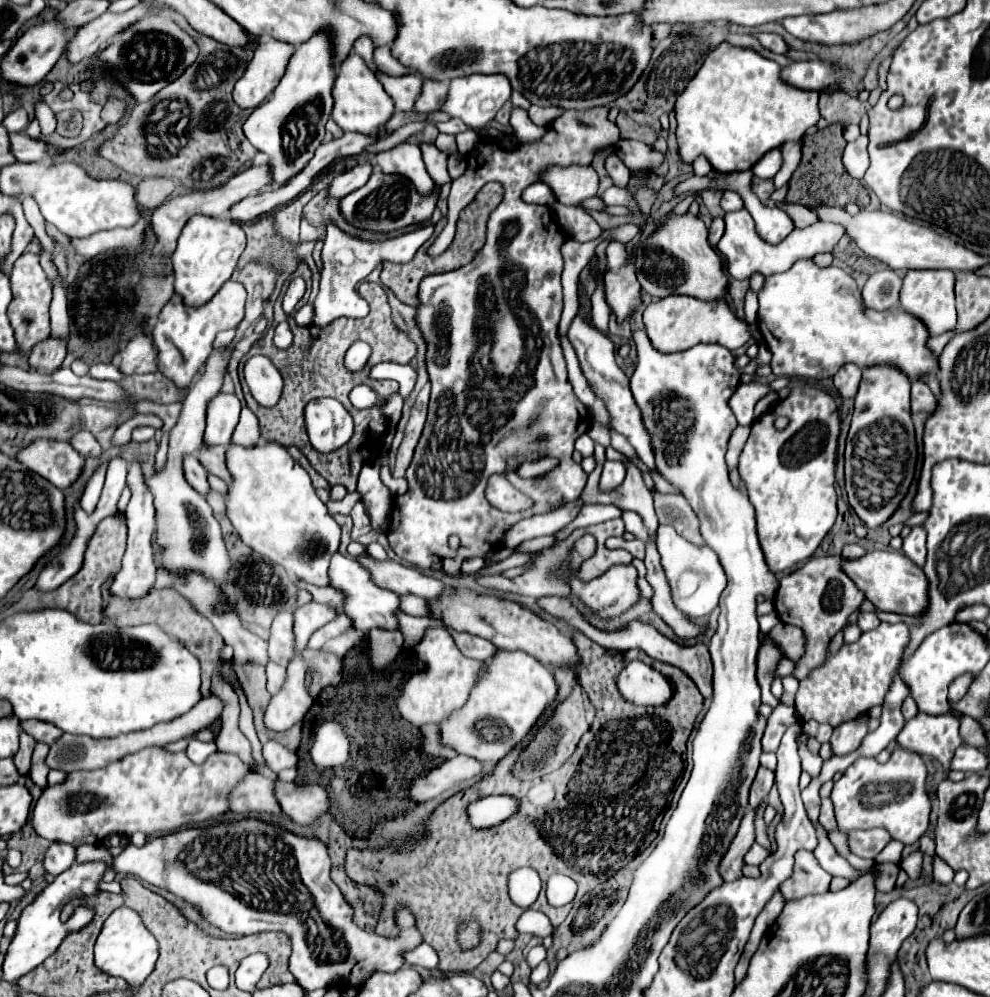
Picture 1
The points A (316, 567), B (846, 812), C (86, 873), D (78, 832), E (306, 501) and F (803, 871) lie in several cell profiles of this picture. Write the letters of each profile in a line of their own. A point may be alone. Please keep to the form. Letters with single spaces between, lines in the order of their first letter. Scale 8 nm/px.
A E
B
C
D
F

